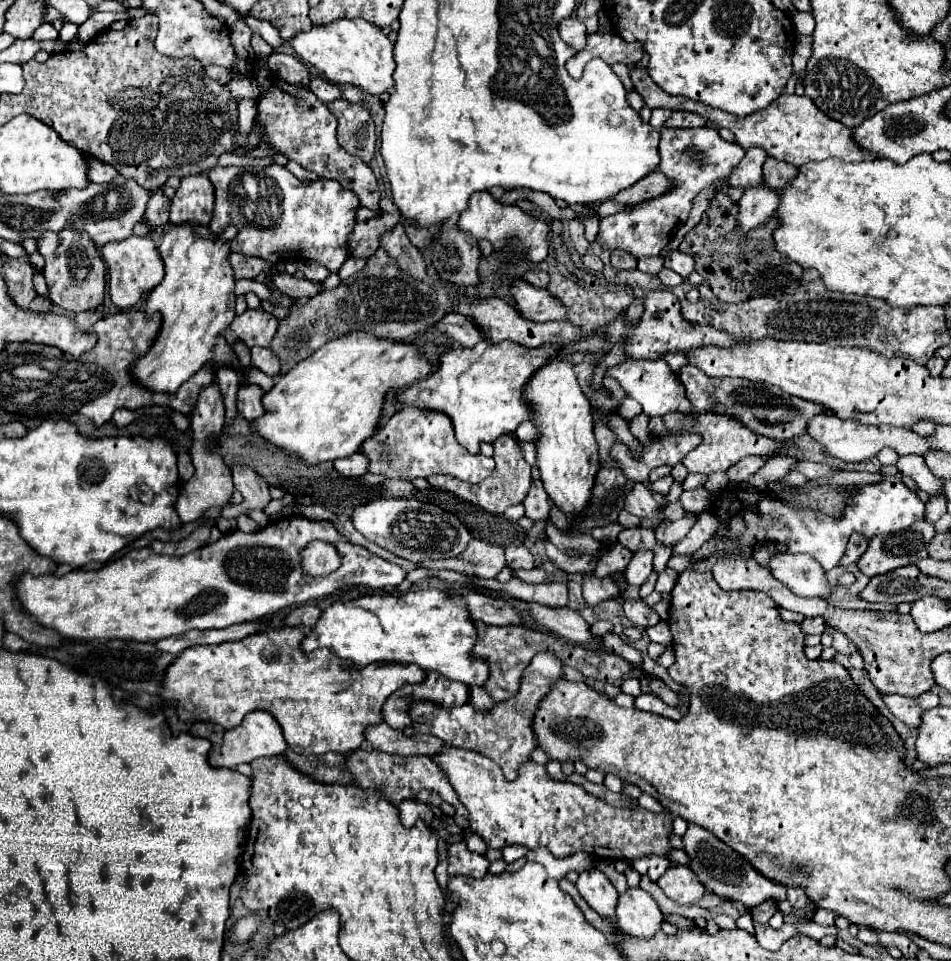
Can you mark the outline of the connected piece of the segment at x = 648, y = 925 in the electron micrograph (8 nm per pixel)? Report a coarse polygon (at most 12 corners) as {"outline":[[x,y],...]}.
{"outline":[[641,887],[619,895],[617,925],[653,937],[663,921],[657,901]]}

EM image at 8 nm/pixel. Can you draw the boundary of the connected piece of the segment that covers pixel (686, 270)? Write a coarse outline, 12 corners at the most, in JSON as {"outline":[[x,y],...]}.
{"outline":[[675,251],[665,257],[665,267],[687,279],[695,263],[689,255]]}

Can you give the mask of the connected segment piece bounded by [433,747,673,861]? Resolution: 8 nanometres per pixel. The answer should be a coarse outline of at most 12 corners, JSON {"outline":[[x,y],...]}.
{"outline":[[433,761],[491,849],[667,855],[671,815],[611,807],[527,761]]}

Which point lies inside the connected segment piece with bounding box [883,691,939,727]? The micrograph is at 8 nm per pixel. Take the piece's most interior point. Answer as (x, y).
(907, 709)

